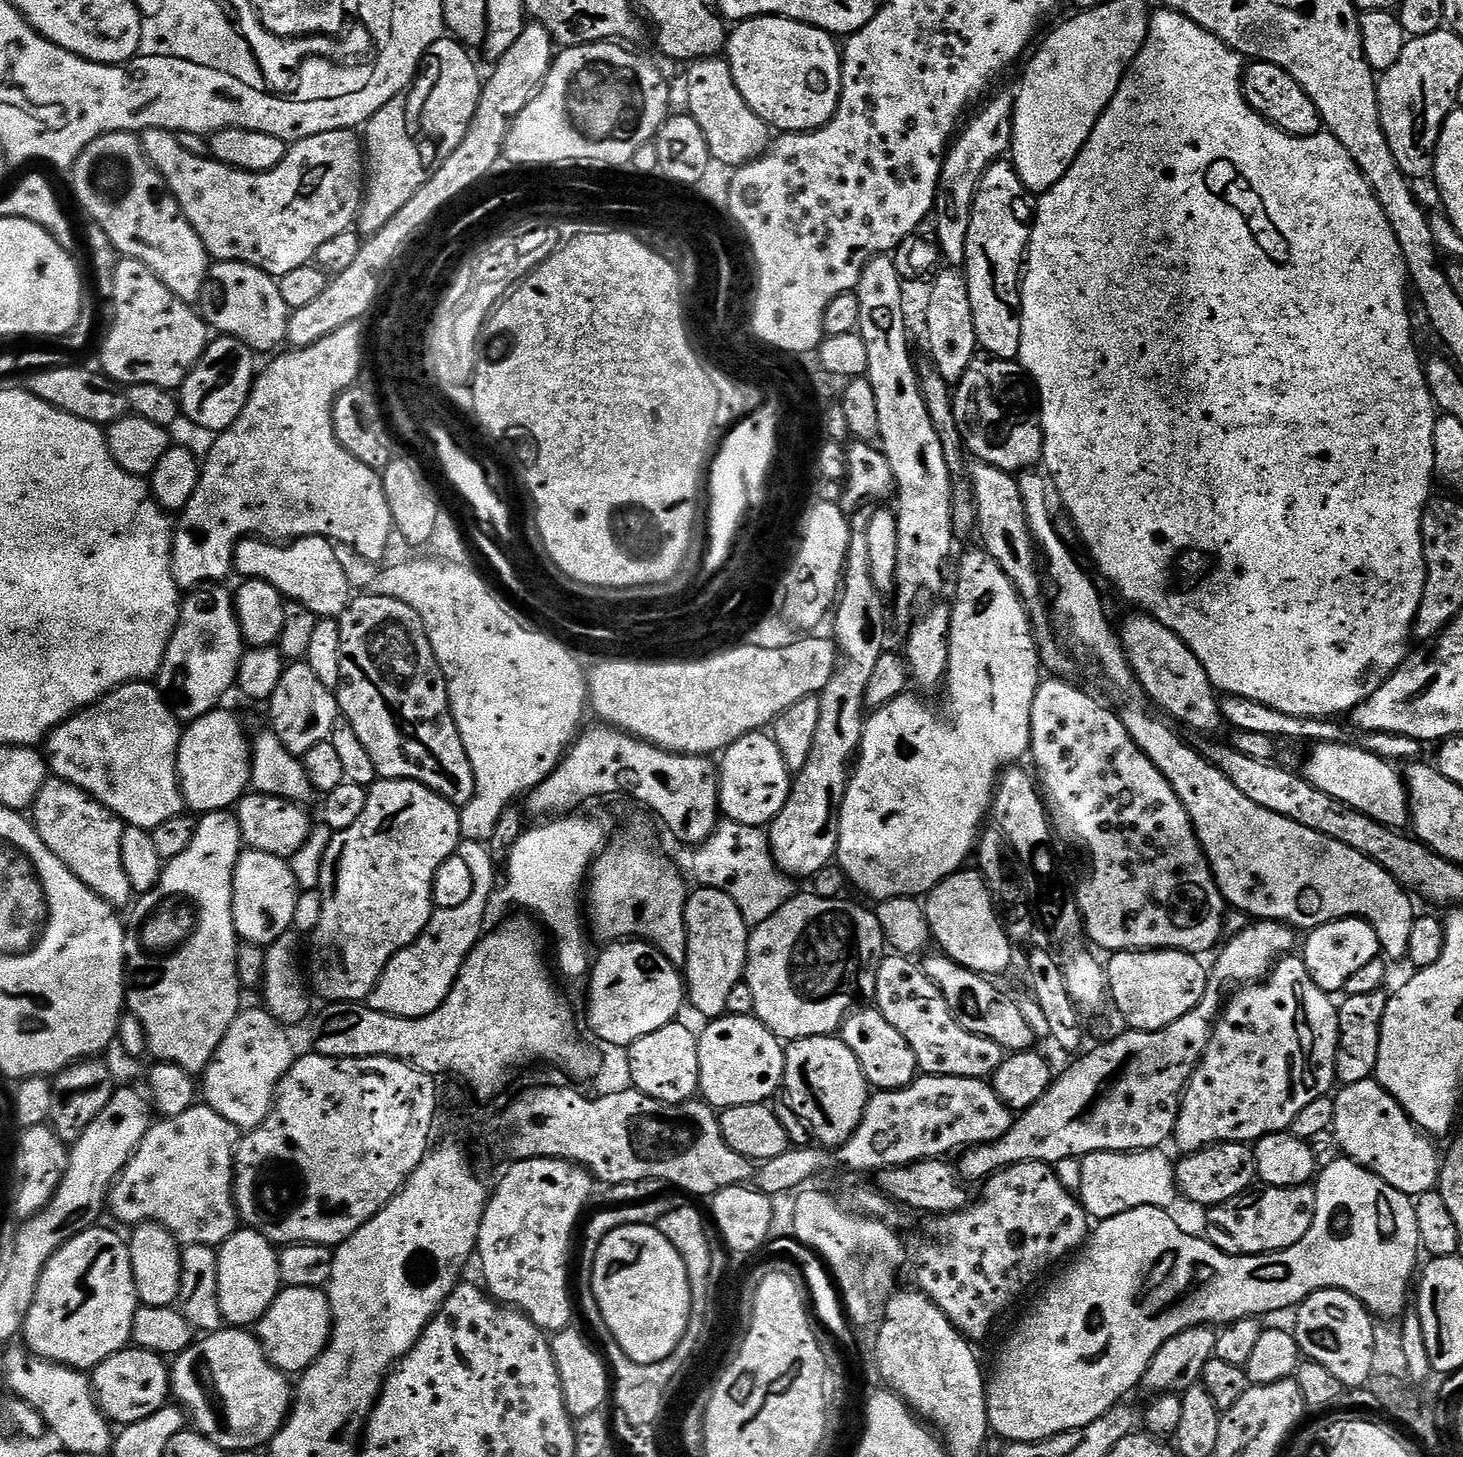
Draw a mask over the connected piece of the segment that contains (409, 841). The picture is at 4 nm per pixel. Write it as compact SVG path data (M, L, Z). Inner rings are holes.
M377 779L376 783L368 789L368 801L366 810L362 810L358 822L346 830L333 835L330 846L326 850L326 858L322 862L322 874L320 875L320 887L318 889L322 898L322 919L318 926L310 933L312 940L312 953L306 960L312 963L312 976L310 972L310 984L315 995L320 995L324 1002L364 1002L376 988L380 975L386 970L386 966L406 946L414 943L426 930L426 926L432 920L434 905L432 903L432 887L434 878L438 874L438 866L446 862L451 856L457 855L461 842L460 834L460 808L442 798L434 790L430 790L425 784L419 784L413 780L382 780Z

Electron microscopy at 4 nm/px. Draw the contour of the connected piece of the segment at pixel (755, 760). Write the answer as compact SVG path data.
M764 730L751 732L738 738L738 742L734 742L730 747L724 749L722 759L724 759L724 766L722 764L720 768L720 808L723 815L727 819L736 823L744 823L746 826L763 829L765 826L771 825L772 819L786 806L792 793L794 779L793 773L788 771L782 750L778 750L775 739Z

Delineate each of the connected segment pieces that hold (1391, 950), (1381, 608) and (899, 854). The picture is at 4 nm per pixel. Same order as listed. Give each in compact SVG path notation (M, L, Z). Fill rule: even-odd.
M1024 470L1019 473L1020 489L1022 490L1022 506L1026 514L1026 522L1030 526L1030 534L1034 538L1039 555L1042 557L1042 568L1046 573L1046 580L1056 587L1056 597L1051 597L1050 608L1057 621L1064 620L1064 632L1068 640L1080 652L1085 652L1094 663L1100 667L1106 683L1112 687L1116 700L1120 703L1118 715L1126 726L1130 738L1140 747L1142 754L1158 766L1160 773L1170 782L1174 794L1186 806L1186 814L1190 818L1193 830L1196 831L1198 842L1206 854L1208 864L1216 879L1216 885L1224 895L1225 901L1232 904L1237 913L1257 921L1274 920L1278 924L1286 924L1293 930L1311 930L1329 924L1335 920L1345 920L1355 916L1358 920L1370 922L1374 926L1374 934L1378 934L1380 951L1389 961L1403 961L1410 946L1410 930L1412 922L1418 915L1418 909L1412 905L1413 897L1403 884L1397 882L1393 876L1378 862L1374 862L1366 854L1358 854L1358 850L1350 850L1342 842L1334 838L1326 838L1326 834L1318 834L1318 830L1309 830L1307 826L1298 826L1298 822L1290 822L1290 818L1282 818L1282 814L1274 814L1274 810L1266 810L1258 806L1258 802L1250 802L1222 770L1218 770L1195 747L1192 748L1171 728L1173 725L1159 715L1151 716L1148 713L1150 701L1136 673L1132 671L1128 656L1124 652L1124 641L1121 633L1112 629L1108 621L1108 612L1104 609L1104 600L1096 589L1094 581L1088 577L1088 572L1076 561L1074 553L1068 549L1066 541L1060 537L1056 524L1052 521L1052 504L1048 501L1050 484L1043 471Z
M1161 7L1159 11L1151 13L1142 50L1122 78L1114 98L1098 118L1078 158L1070 166L1070 170L1066 170L1064 177L1036 200L1032 240L1028 243L1026 267L1020 286L1022 346L1018 363L1028 373L1038 393L1038 404L1040 400L1040 428L1044 431L1042 464L1045 464L1043 467L1050 477L1055 495L1056 492L1060 495L1060 500L1064 503L1085 550L1092 555L1097 570L1116 587L1117 594L1126 603L1136 607L1133 609L1139 610L1143 615L1153 616L1155 620L1162 622L1162 626L1174 630L1174 634L1178 634L1182 642L1186 642L1198 662L1202 662L1213 688L1230 696L1262 702L1274 710L1282 710L1282 714L1303 716L1306 720L1340 718L1343 712L1344 715L1351 713L1363 700L1370 698L1374 690L1381 688L1409 655L1408 636L1410 640L1414 632L1428 573L1420 527L1424 509L1428 507L1428 501L1433 495L1432 480L1434 481L1436 476L1434 426L1438 419L1438 409L1432 403L1428 379L1424 377L1422 356L1416 353L1416 344L1412 341L1412 320L1408 317L1409 289L1406 287L1410 280L1408 268L1404 265L1404 255L1398 238L1394 230L1390 230L1390 222L1374 190L1366 182L1362 170L1358 170L1354 158L1350 158L1346 146L1342 146L1342 142L1338 142L1338 138L1334 138L1327 130L1321 130L1314 136L1292 136L1289 132L1274 127L1262 114L1252 109L1250 102L1246 102L1245 57L1226 46L1214 34L1210 34L1210 30L1202 30L1202 26L1198 26L1182 13L1166 7Z
M983 550L968 552L960 560L960 581L956 584L956 601L951 601L952 621L950 622L950 638L948 649L948 675L942 685L944 701L935 712L928 704L923 704L913 694L905 694L894 698L883 708L875 709L867 717L864 726L864 737L860 743L858 763L848 781L848 793L844 796L844 805L840 811L840 837L836 847L836 860L845 874L852 879L852 884L860 892L873 896L876 902L890 898L927 897L933 888L938 887L948 876L961 871L968 860L968 855L975 853L978 841L985 827L984 819L989 819L994 808L996 790L1002 779L1002 773L1021 763L1020 759L1027 757L1032 750L1032 711L1034 698L1042 683L1042 661L1040 650L1036 646L1036 633L1032 627L1032 618L1028 615L1028 607L1020 596L1019 590L1006 578L1002 566L994 562L994 558Z

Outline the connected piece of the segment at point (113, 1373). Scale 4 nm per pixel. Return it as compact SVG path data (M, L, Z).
M135 1346L124 1348L91 1369L90 1379L92 1390L96 1393L96 1403L107 1420L116 1426L151 1420L156 1412L163 1413L164 1403L170 1400L172 1391L169 1361L159 1352L148 1352Z

